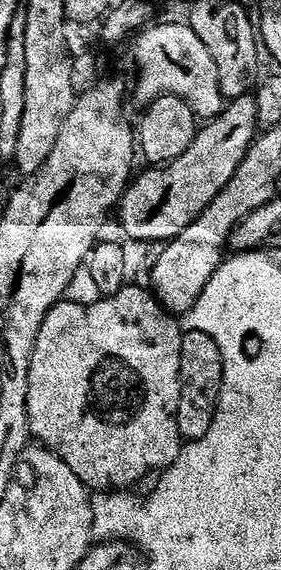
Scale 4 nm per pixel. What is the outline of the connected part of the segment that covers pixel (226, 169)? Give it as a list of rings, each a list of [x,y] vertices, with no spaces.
[[[247,93],[231,99],[224,113],[207,119],[197,129],[194,140],[180,156],[170,163],[144,168],[148,170],[139,171],[129,181],[118,203],[118,213],[121,228],[134,241],[171,242],[222,192],[258,136],[258,102],[252,97]]]

